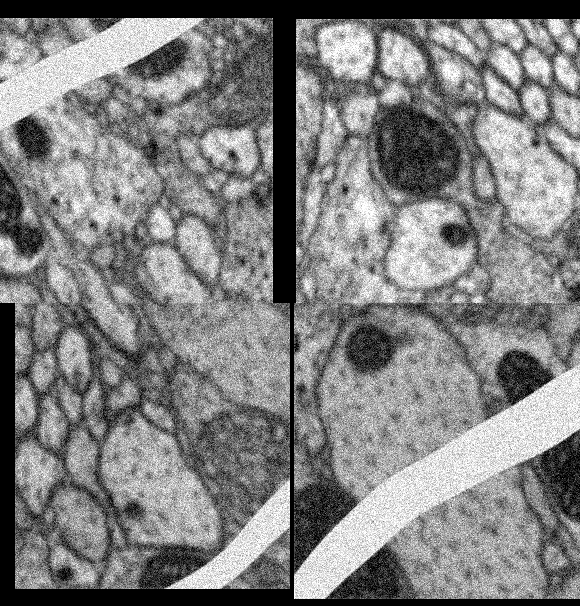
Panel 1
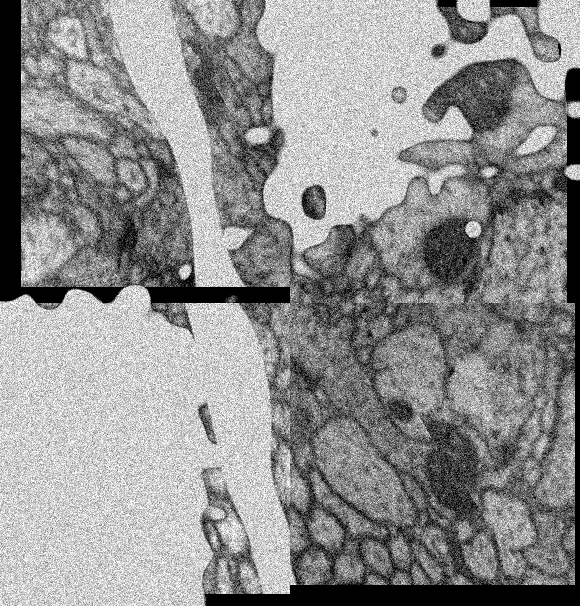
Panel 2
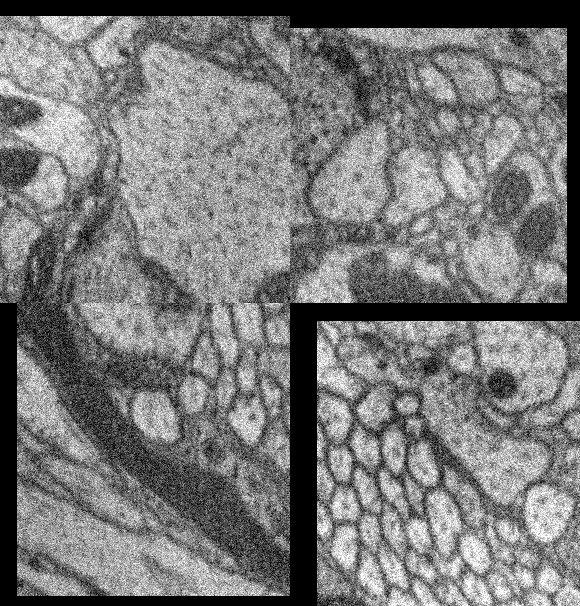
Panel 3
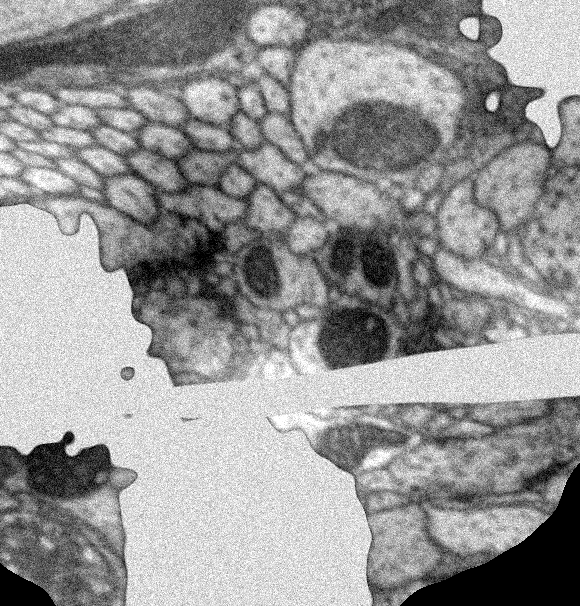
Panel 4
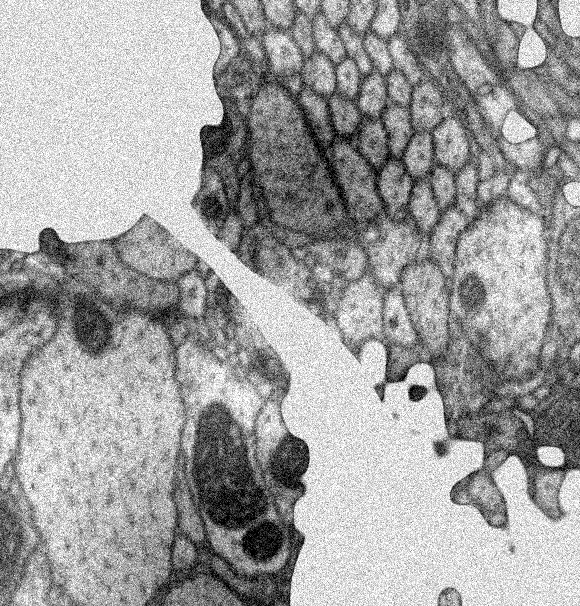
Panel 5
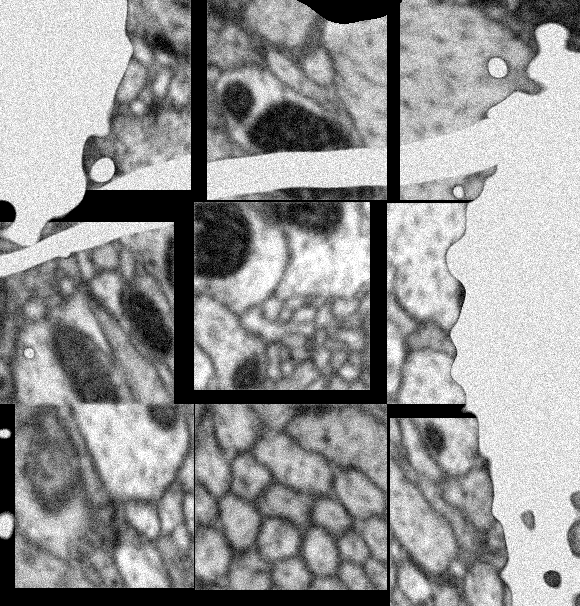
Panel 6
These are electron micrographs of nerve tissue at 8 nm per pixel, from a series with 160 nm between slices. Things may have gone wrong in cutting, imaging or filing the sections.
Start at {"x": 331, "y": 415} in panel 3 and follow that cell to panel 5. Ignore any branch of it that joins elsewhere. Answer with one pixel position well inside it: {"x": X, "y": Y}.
{"x": 345, "y": 116}

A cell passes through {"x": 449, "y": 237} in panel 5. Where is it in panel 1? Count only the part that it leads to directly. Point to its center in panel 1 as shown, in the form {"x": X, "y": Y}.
{"x": 79, "y": 458}

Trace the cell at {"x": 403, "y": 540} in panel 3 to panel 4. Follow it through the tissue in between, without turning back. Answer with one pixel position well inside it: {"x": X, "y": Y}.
{"x": 13, "y": 130}

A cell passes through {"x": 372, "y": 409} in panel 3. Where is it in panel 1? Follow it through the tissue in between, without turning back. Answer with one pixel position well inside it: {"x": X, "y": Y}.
{"x": 497, "y": 92}

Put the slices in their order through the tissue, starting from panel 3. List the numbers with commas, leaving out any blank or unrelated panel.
3, 4, 6, 5, 1, 2

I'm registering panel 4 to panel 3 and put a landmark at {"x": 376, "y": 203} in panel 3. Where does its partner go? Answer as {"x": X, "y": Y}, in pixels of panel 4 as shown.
{"x": 476, "y": 195}

